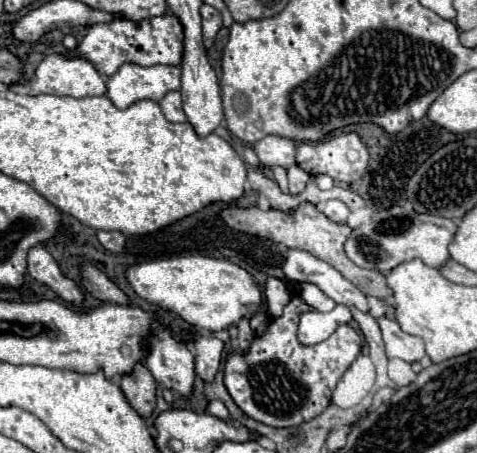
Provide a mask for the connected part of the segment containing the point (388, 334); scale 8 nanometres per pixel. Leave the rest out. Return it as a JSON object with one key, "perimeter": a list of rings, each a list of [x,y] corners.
{"perimeter":[[[378,317],[376,321],[378,321],[380,329],[382,329],[382,339],[384,339],[384,345],[386,345],[386,355],[390,359],[398,357],[398,359],[404,359],[404,361],[412,363],[412,361],[420,361],[426,355],[424,341],[420,337],[404,333],[394,319]]]}

